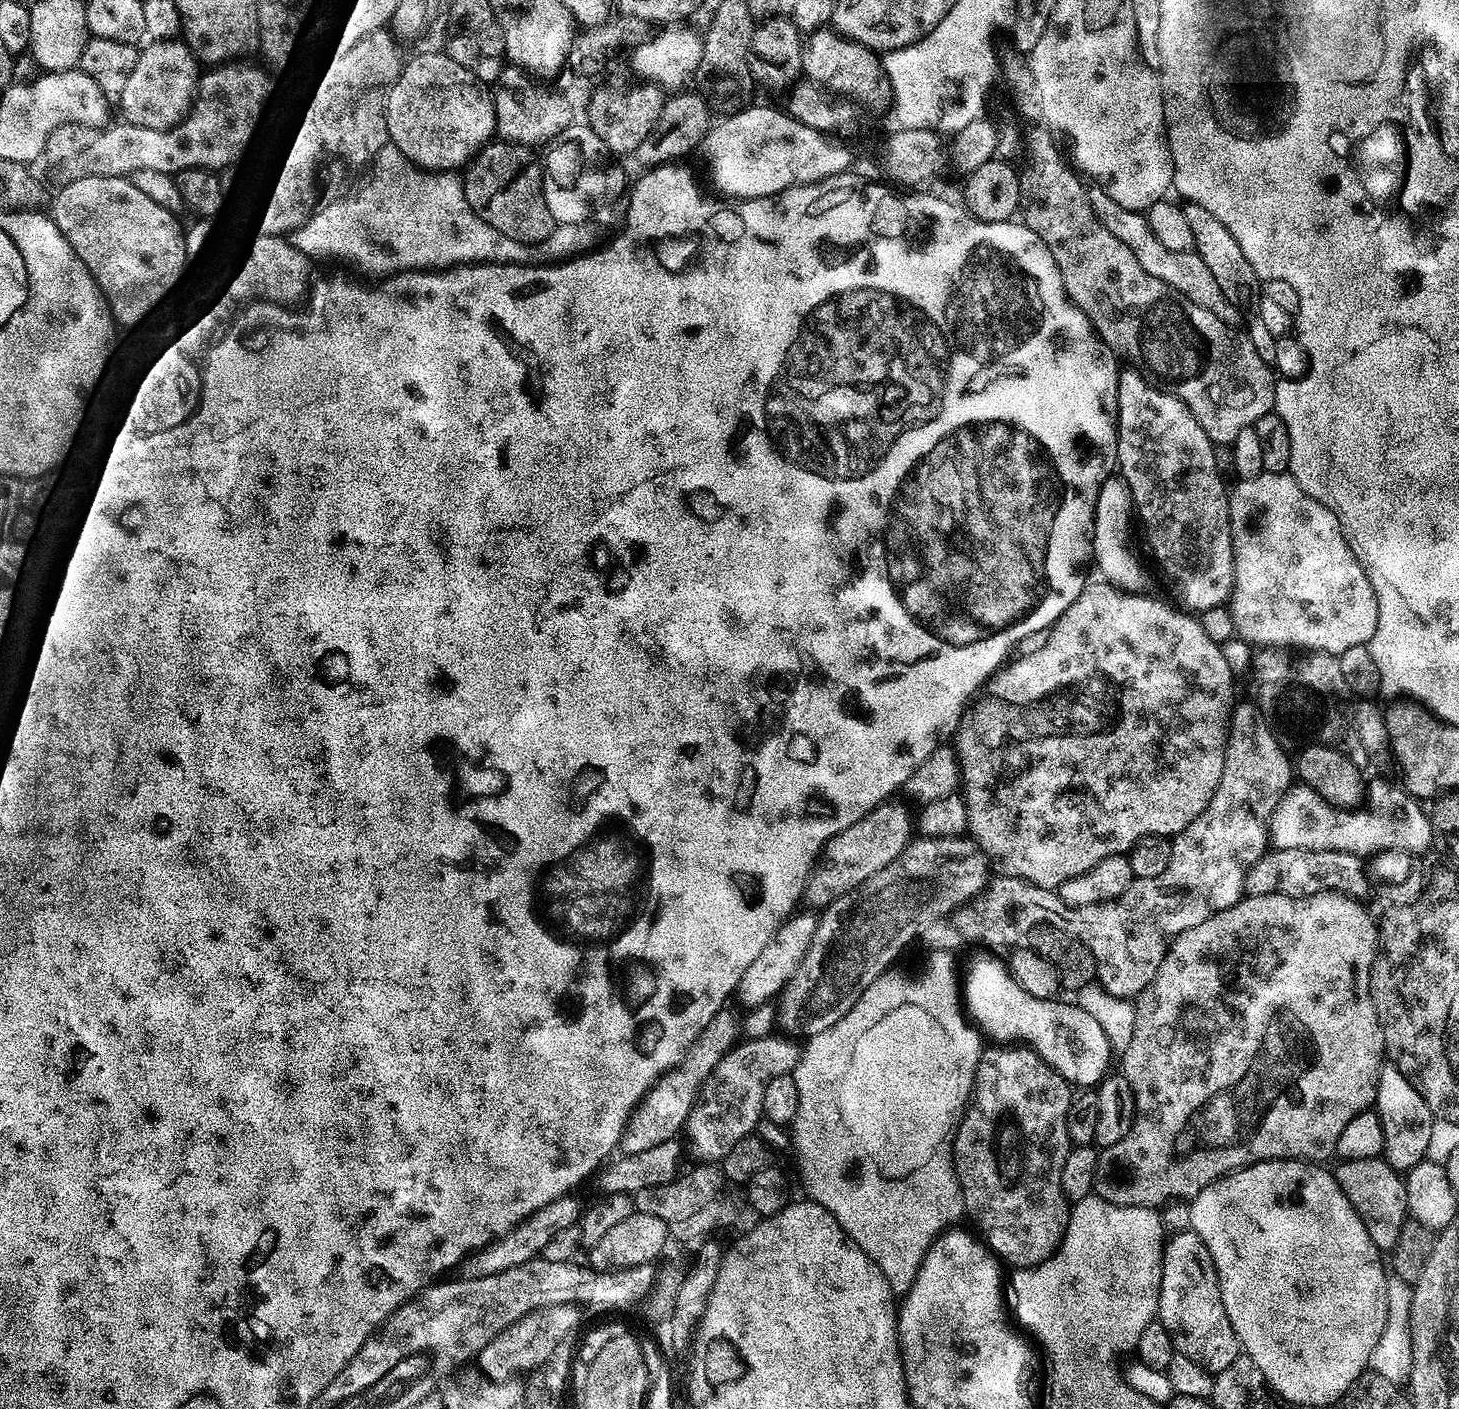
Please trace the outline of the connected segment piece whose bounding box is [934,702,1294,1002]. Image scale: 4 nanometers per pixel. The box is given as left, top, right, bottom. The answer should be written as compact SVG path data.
M1252 702L1240 704L1237 708L1235 705L1231 709L1226 720L1228 745L1224 747L1224 765L1218 790L1214 790L1214 798L1210 798L1206 810L1202 810L1202 814L1198 814L1198 818L1194 818L1194 822L1190 822L1186 830L1171 837L1170 866L1166 866L1166 870L1162 870L1158 878L1133 879L1129 888L1117 900L1075 908L1062 902L1059 891L1000 874L997 875L997 880L995 877L989 883L982 899L952 913L950 922L941 923L937 927L935 947L951 952L956 952L967 944L985 944L988 948L1007 949L1009 946L1019 945L1026 930L1045 926L1057 928L1071 939L1077 940L1092 955L1096 963L1095 979L1100 988L1127 1002L1139 996L1142 990L1146 990L1146 986L1150 986L1154 974L1158 974L1158 966L1162 966L1162 958L1172 939L1190 930L1190 926L1199 926L1206 922L1206 918L1218 914L1218 910L1226 910L1242 899L1248 871L1263 858L1269 847L1270 821L1278 802L1293 783L1294 768L1289 757L1288 760L1284 757L1284 752L1278 745L1264 740L1260 733L1259 715L1261 713L1257 705Z

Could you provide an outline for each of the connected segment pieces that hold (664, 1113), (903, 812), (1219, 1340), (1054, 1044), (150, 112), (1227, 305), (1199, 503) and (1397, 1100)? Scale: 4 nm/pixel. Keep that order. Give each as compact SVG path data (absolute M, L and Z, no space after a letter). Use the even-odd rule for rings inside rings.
M725 1006L710 1020L710 1026L702 1032L691 1051L685 1056L679 1068L671 1074L641 1103L634 1117L629 1121L626 1133L626 1148L629 1153L650 1150L667 1140L675 1140L685 1131L688 1116L701 1099L704 1086L712 1077L724 1056L737 1047L740 1036L740 1024L731 1012L731 1007ZM737 1039L737 1040L736 1040ZM680 1132L680 1133L679 1133Z
M885 802L879 804L870 814L863 816L854 826L839 832L833 840L828 841L822 853L818 867L813 871L804 896L811 907L824 910L833 904L839 896L845 896L860 884L866 883L878 870L890 866L906 850L906 846L914 839L914 812L904 804Z
M1194 1231L1176 1232L1173 1236L1171 1233L1164 1241L1164 1251L1160 1254L1160 1293L1156 1315L1166 1328L1166 1334L1170 1334L1173 1349L1207 1372L1215 1374L1226 1370L1234 1358L1242 1355L1238 1338L1220 1301L1212 1259L1202 1238L1198 1238Z
M988 960L975 966L968 978L962 984L962 992L966 1000L966 1010L971 1019L978 1025L981 1033L985 1037L993 1036L996 1042L1023 1042L1028 1045L1033 1052L1047 1062L1062 1078L1069 1084L1080 1090L1092 1090L1099 1085L1105 1076L1109 1075L1108 1063L1114 1057L1112 1043L1106 1038L1104 1025L1100 1024L1085 1010L1072 1004L1059 1004L1059 999L1053 998L1043 1000L1034 998L1034 994L1026 994L1018 982L1014 982L1012 973L1008 971L1003 963L996 960Z
M175 39L148 42L144 49L139 49L124 85L118 89L119 115L125 121L166 129L181 119L194 96L194 74L188 69L188 51L187 43Z
M1099 186L1089 187L1088 197L1090 206L1094 206L1098 222L1102 222L1102 226L1106 226L1106 230L1110 230L1110 234L1114 234L1114 238L1118 238L1118 242L1122 242L1134 254L1134 258L1138 258L1138 266L1142 266L1146 274L1166 282L1166 286L1173 288L1179 296L1194 302L1194 306L1202 306L1202 310L1210 310L1210 314L1222 318L1222 322L1233 326L1239 325L1240 316L1242 320L1241 309L1236 308L1234 302L1226 298L1226 294L1222 294L1214 274L1210 274L1206 262L1202 262L1202 258L1195 250L1191 252L1166 250L1166 246L1162 246L1162 242L1154 238L1154 230L1150 230L1145 213L1131 212L1126 210L1126 206L1118 206L1118 202L1114 202L1114 198L1110 198L1110 194L1106 194L1106 190L1102 190Z
M1135 367L1123 369L1118 378L1118 390L1116 391L1116 462L1115 467L1120 468L1119 479L1123 480L1128 487L1128 493L1132 496L1132 507L1135 519L1138 521L1138 528L1144 531L1144 540L1148 543L1148 552L1152 555L1152 560L1156 563L1156 568L1160 571L1160 576L1164 579L1164 584L1168 587L1168 592L1173 596L1177 609L1189 614L1212 614L1217 611L1219 604L1229 603L1232 590L1236 587L1234 582L1234 550L1232 549L1232 531L1230 530L1230 510L1228 509L1229 489L1224 489L1224 480L1220 477L1220 472L1216 469L1217 449L1212 443L1212 439L1198 426L1198 418L1190 414L1188 407L1179 398L1173 396L1171 392L1157 386L1143 371Z
M1384 1062L1380 1065L1380 1073L1376 1075L1376 1099L1374 1101L1376 1117L1382 1122L1382 1138L1384 1139L1383 1159L1390 1167L1397 1170L1410 1170L1425 1159L1426 1140L1430 1136L1434 1117L1426 1106L1422 1094L1394 1065Z

